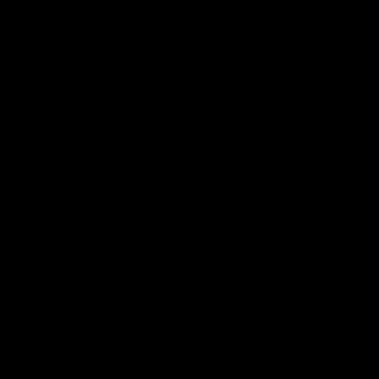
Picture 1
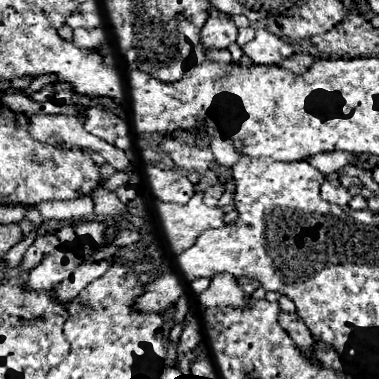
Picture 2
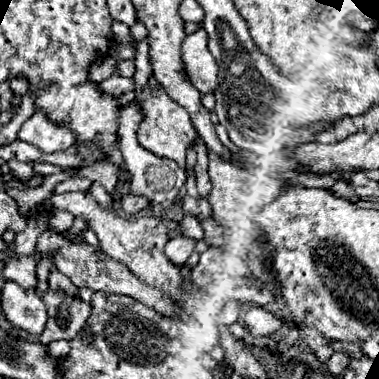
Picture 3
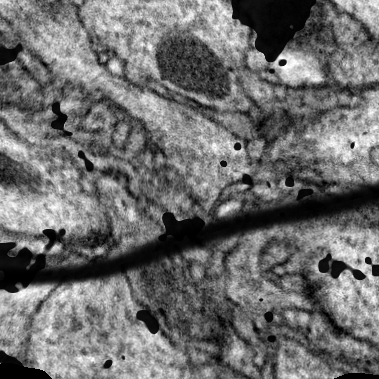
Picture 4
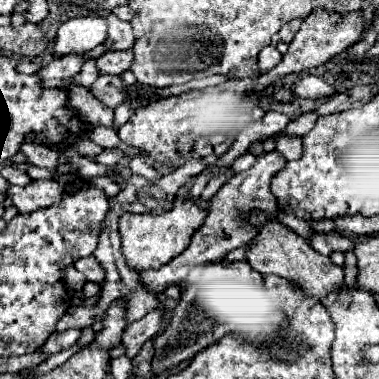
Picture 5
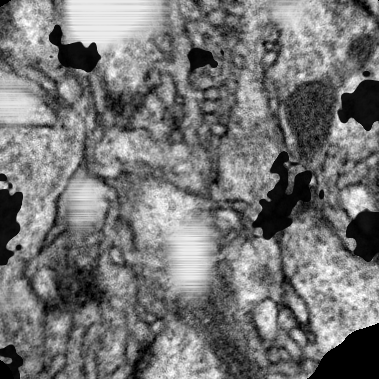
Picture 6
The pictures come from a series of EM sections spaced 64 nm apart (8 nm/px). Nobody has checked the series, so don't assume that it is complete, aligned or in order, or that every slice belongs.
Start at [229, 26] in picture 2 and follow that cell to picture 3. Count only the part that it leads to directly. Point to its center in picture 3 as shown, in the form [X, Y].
[56, 280]

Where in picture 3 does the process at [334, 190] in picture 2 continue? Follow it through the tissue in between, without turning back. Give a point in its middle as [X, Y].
[39, 129]

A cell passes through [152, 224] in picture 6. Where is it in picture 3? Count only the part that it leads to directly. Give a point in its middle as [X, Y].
[167, 128]

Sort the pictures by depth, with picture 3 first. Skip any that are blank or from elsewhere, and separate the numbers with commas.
3, 5, 4, 6, 2

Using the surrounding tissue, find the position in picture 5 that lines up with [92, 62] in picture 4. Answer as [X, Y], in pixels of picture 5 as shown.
[293, 53]

